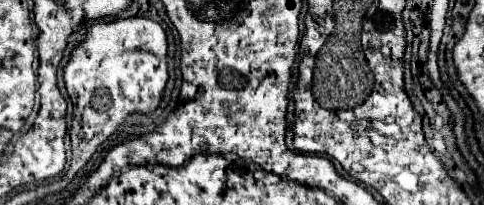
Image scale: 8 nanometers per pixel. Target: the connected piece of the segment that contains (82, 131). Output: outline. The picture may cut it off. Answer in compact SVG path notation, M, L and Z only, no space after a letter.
M126 17L88 27L84 41L72 49L70 59L64 65L66 91L74 103L70 127L72 163L66 173L68 179L86 165L98 145L118 129L128 113L152 113L160 105L168 81L166 53L166 33L148 17Z

